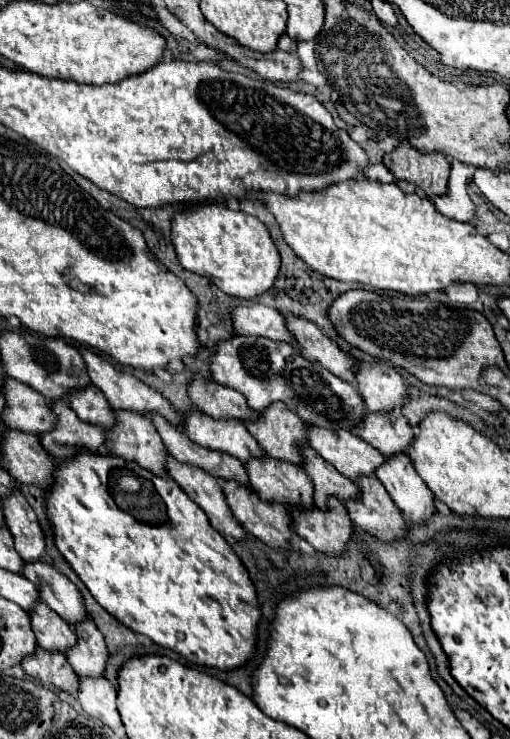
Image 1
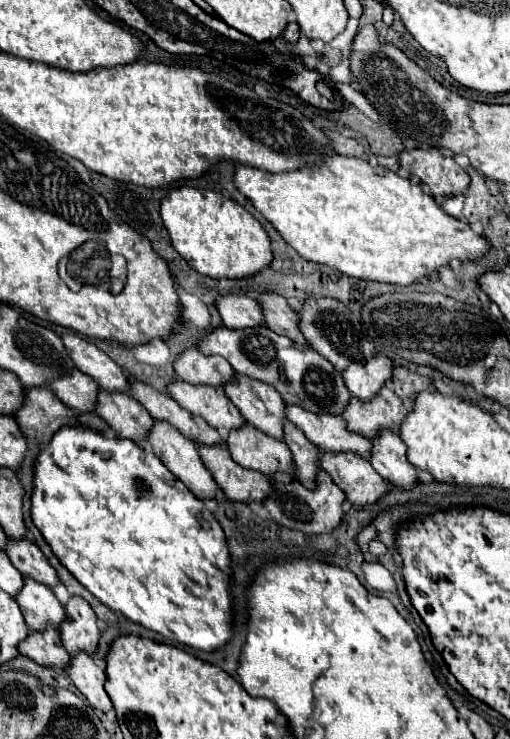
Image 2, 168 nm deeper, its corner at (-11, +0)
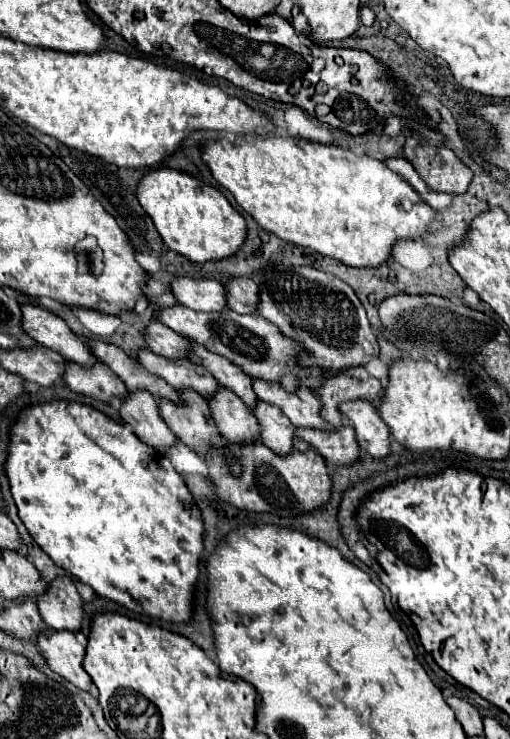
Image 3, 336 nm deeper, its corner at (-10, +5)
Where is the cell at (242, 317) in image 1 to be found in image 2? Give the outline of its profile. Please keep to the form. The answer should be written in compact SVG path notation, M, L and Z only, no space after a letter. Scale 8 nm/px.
M236 294L218 296L216 308L226 328L260 326L264 320L260 304L248 296L236 296Z

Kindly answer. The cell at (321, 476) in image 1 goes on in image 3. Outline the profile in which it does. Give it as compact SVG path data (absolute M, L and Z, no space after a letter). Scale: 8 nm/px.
M259 401L255 407L255 417L261 425L263 443L277 455L289 455L293 451L293 433L295 425L285 417L279 407Z

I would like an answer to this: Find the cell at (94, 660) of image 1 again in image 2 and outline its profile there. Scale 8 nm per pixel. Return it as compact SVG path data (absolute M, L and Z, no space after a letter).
M72 596L64 606L64 612L66 618L60 624L60 638L68 654L72 656L80 650L94 654L98 648L100 630L90 604L80 596Z

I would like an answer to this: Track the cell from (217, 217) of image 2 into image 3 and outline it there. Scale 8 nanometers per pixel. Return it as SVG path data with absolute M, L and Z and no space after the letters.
M171 167L151 171L137 187L137 199L151 215L163 243L193 263L221 261L235 255L247 239L243 215L231 207L219 189Z

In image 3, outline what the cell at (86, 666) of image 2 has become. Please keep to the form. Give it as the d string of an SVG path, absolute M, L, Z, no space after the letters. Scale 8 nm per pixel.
M55 631L51 635L41 635L37 647L57 675L81 691L89 691L93 687L89 673L83 669L83 659L87 655L85 645L77 641L75 633Z

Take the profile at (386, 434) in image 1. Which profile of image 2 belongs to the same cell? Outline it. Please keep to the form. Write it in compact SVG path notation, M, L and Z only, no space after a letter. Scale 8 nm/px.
M382 386L372 400L358 400L352 396L340 416L350 432L356 432L364 438L374 438L380 428L396 430L406 414L408 410L394 390L390 386Z

